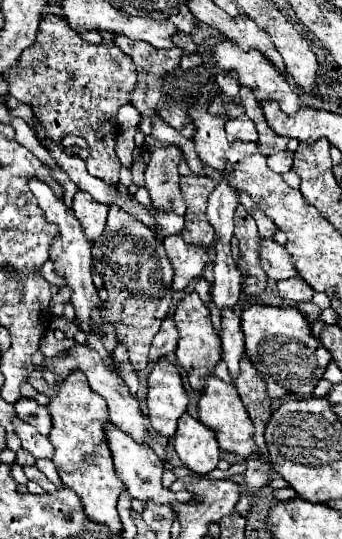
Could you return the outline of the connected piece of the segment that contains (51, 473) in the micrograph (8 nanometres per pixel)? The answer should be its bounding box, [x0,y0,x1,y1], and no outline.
[36,459,62,487]

